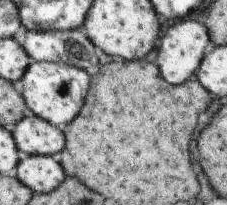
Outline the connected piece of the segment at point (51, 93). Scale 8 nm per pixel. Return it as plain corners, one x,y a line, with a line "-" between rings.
36,62
28,66
22,77
22,95
29,113
55,126
69,124
80,112
90,87
91,77
86,70
62,62

